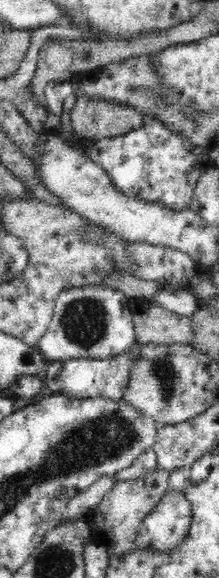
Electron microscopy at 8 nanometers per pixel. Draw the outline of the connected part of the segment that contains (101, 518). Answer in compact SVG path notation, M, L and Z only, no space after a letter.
M152 468L146 470L140 478L132 478L126 482L116 482L109 492L100 498L100 502L84 517L90 525L92 540L103 545L109 555L123 557L130 552L136 552L137 538L143 520L160 504L162 497L169 492L170 470L165 468Z

